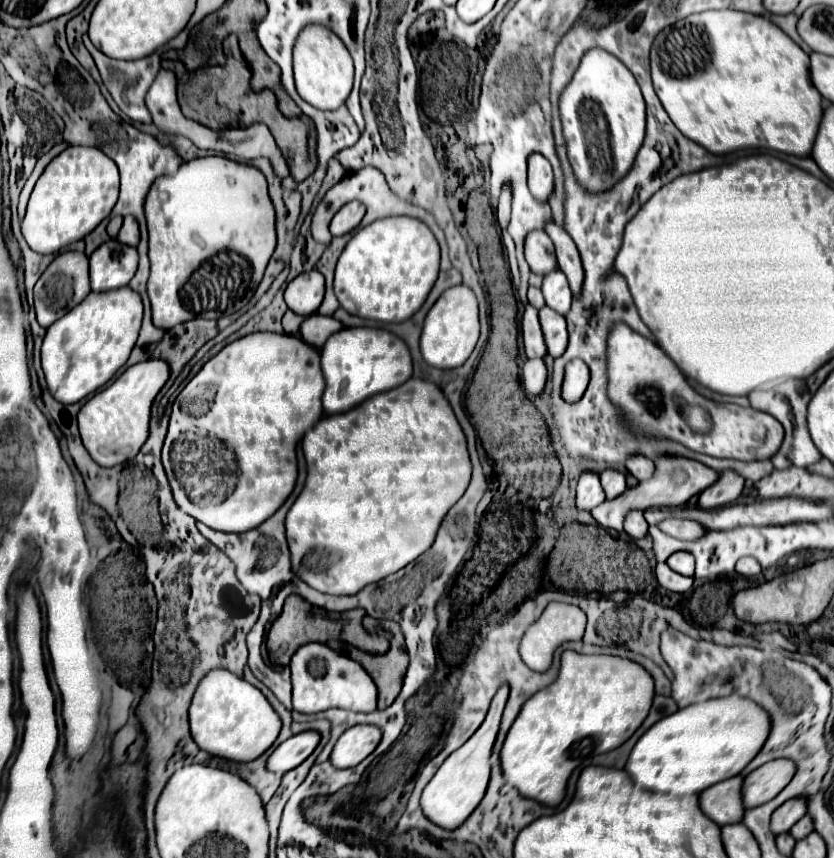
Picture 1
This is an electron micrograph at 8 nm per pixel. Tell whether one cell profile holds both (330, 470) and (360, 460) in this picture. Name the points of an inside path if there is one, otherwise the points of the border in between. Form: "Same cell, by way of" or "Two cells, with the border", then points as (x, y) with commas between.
Same cell, by way of (330, 469)

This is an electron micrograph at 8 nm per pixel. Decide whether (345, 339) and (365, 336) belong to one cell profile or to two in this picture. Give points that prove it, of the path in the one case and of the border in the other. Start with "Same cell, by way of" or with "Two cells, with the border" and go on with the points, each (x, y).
Same cell, by way of (355, 340)

